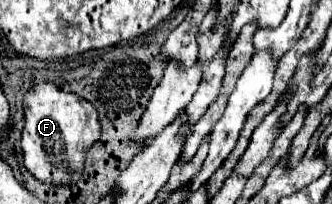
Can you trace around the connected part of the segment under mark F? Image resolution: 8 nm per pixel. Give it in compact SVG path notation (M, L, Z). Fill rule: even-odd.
M51 82L35 84L23 96L25 126L23 126L23 164L41 182L73 184L83 170L85 152L99 140L99 116L91 102L79 98L75 92L65 92Z

